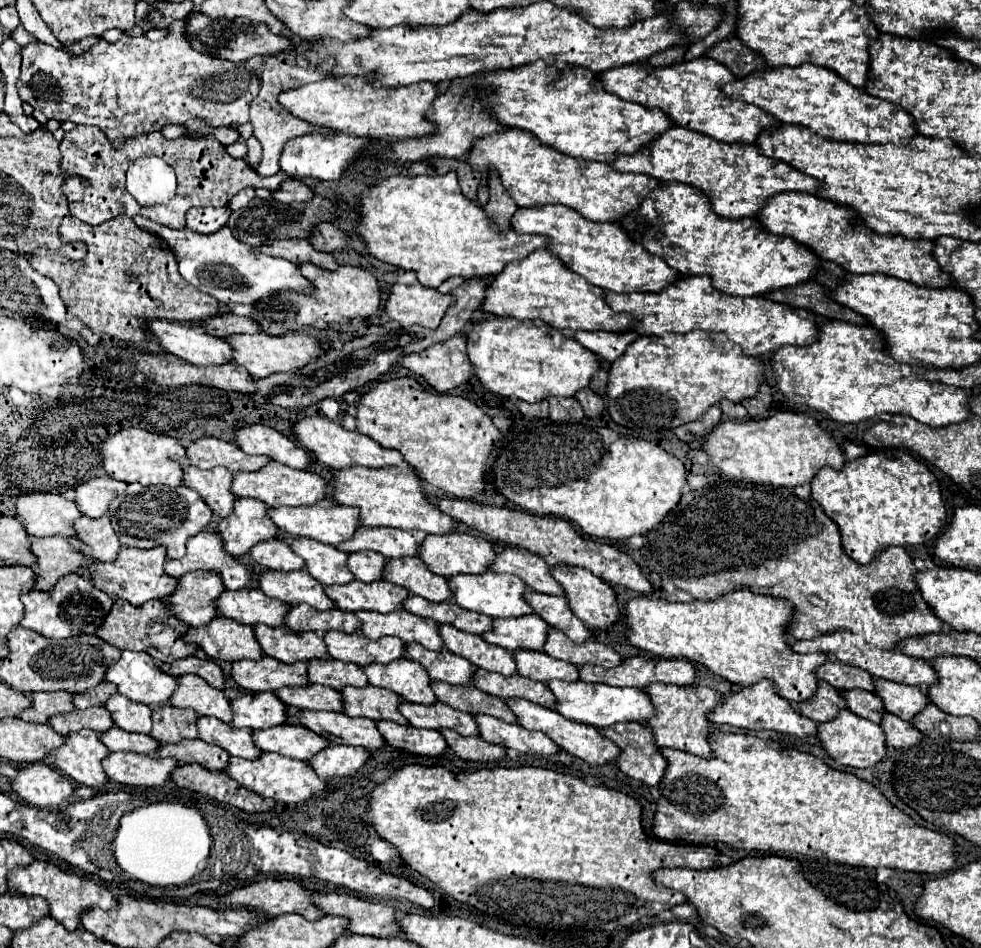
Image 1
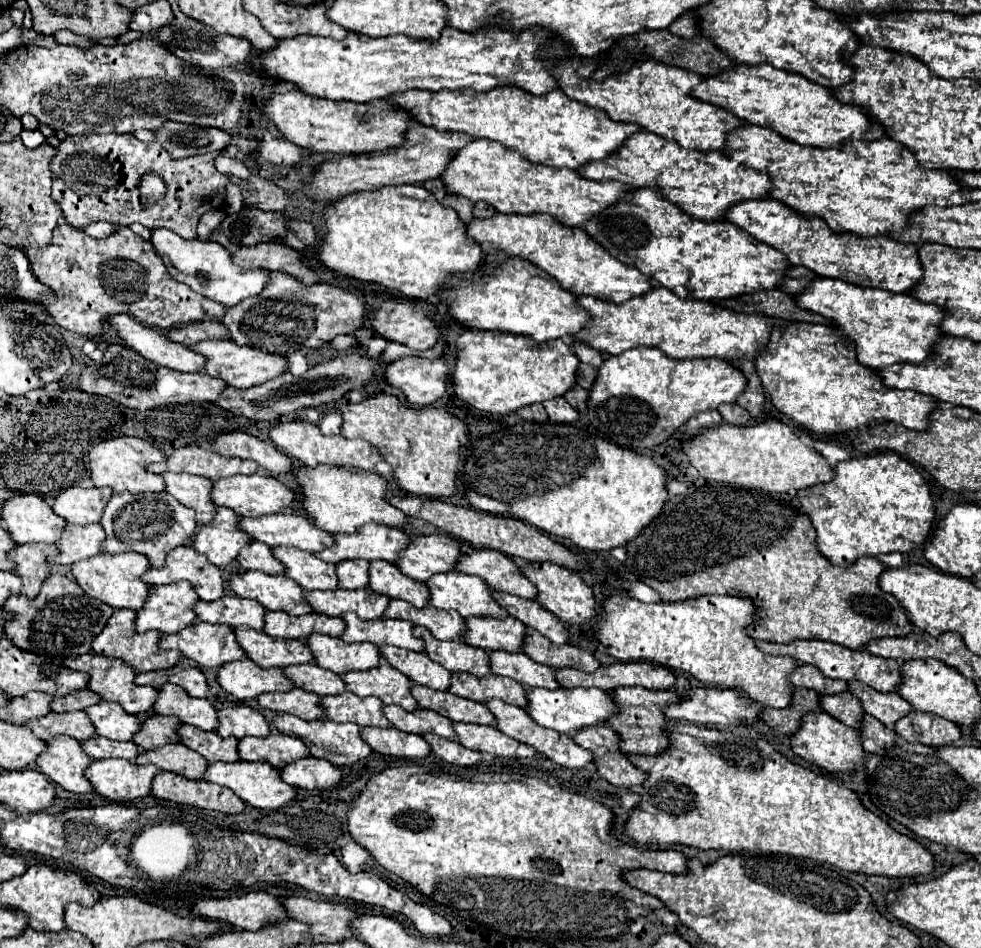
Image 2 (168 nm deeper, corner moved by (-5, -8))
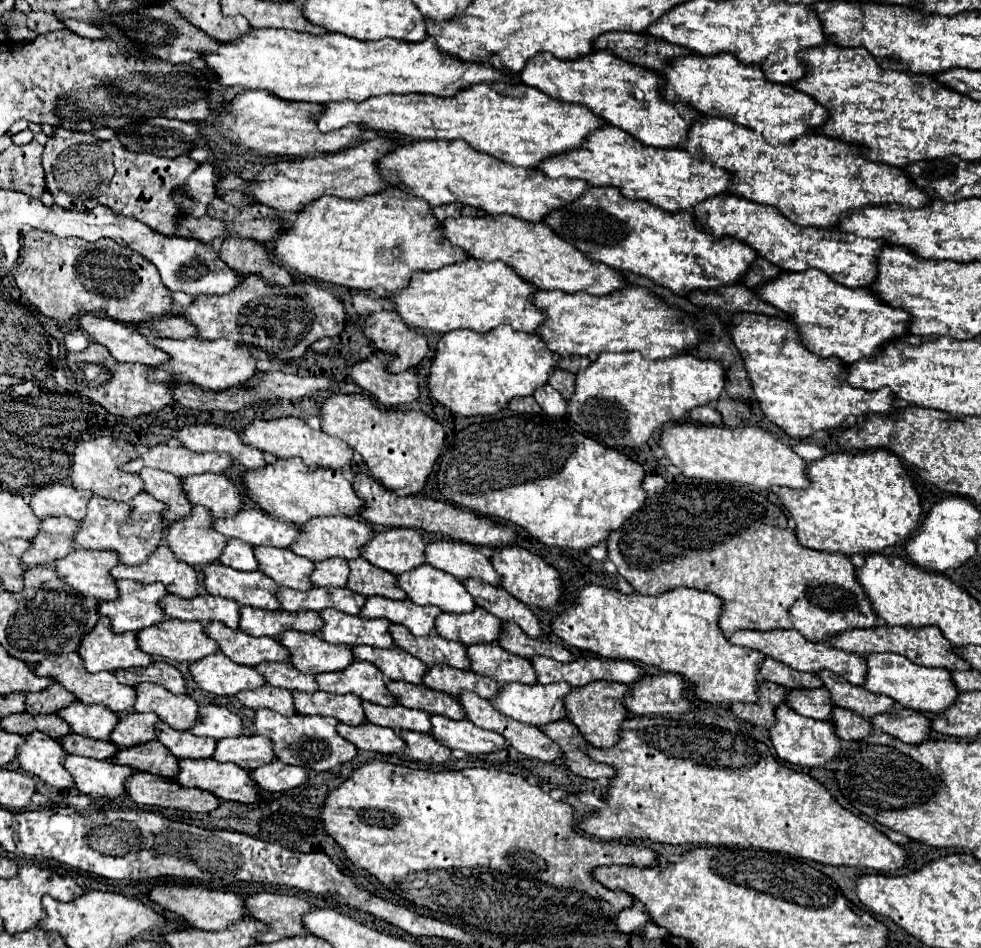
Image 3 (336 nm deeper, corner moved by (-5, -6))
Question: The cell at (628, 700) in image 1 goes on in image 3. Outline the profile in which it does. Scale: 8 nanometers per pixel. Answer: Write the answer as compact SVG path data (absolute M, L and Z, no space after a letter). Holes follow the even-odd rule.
M566 682L558 684L504 684L498 698L492 700L494 708L502 714L522 720L526 724L544 726L558 720L566 720L564 696L570 694L572 686Z

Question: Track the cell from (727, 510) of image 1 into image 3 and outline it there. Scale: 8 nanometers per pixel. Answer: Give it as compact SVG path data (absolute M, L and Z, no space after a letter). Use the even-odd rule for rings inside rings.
M676 476L666 484L664 490L650 494L646 498L646 504L634 516L630 516L630 520L626 520L626 524L618 532L612 532L608 536L606 544L608 544L608 558L616 564L618 574L624 576L634 586L634 590L640 594L658 596L658 594L670 592L678 586L686 586L686 588L696 588L696 590L708 590L708 592L714 592L716 596L720 596L724 600L720 628L726 634L732 634L738 630L762 630L764 632L764 630L776 630L776 628L784 628L784 630L796 628L798 632L802 632L802 636L806 636L814 642L828 642L830 638L838 636L840 632L854 630L854 628L874 628L880 624L880 618L874 612L870 598L866 596L864 588L858 582L856 566L850 562L850 558L844 554L816 552L816 550L800 546L796 532L792 528L788 528L788 516L784 514L784 510L778 504L774 504L772 500L768 500L764 494L758 494L746 486L740 486L740 484L716 484L716 482L704 482L704 480L694 480L694 478L686 478L686 476Z

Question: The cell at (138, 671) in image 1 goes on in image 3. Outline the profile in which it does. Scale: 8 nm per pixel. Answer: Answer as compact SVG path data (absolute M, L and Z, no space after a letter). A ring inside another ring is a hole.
M72 652L72 654L62 654L62 656L56 656L52 660L42 660L38 662L38 666L34 668L34 672L38 676L52 676L56 682L60 682L64 688L68 688L70 692L74 692L74 696L84 702L84 704L102 704L102 706L108 706L110 710L114 712L128 712L134 708L136 704L136 690L132 686L124 686L116 680L114 672L96 672L96 674L90 674L86 668L84 668L84 660Z

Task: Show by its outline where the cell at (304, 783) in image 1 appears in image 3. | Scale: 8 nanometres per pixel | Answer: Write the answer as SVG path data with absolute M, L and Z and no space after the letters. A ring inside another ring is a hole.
M180 760L180 774L176 782L186 788L200 788L214 792L222 800L260 802L260 788L250 778L250 770L232 762Z

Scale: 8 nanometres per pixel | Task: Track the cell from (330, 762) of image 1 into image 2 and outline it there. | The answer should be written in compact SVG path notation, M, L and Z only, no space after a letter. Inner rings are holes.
M306 756L306 758L300 758L298 762L290 762L290 766L280 768L280 778L294 788L324 790L324 788L336 786L342 778L342 772L340 768L332 766L328 760Z

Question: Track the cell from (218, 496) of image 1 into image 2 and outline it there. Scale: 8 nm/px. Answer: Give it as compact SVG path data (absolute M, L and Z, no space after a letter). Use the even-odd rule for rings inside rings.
M162 472L162 478L166 482L166 492L178 498L182 506L190 506L196 510L198 524L208 524L214 518L216 506L210 500L210 488L212 480L204 476L194 476L194 474L176 474L176 472Z

